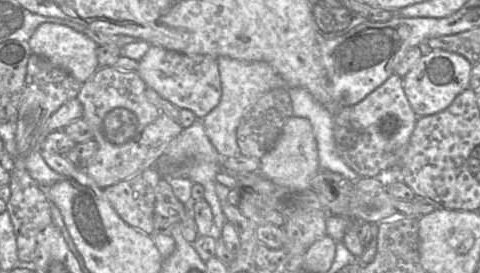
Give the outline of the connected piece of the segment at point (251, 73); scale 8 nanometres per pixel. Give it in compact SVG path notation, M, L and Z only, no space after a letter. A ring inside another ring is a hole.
M221 56L217 58L217 63L220 73L222 95L217 106L205 117L198 120L202 121L209 140L219 154L226 158L236 157L241 155L240 148L237 144L236 131L249 108L264 93L276 88L288 90L290 86L264 61L247 62Z

